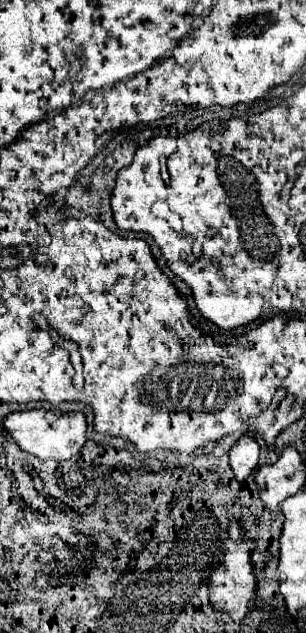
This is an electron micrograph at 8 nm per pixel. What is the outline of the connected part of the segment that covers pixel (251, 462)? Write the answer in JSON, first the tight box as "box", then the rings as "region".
{"box":[230,435,260,481],"region":[[[242,435],[238,443],[230,449],[230,467],[238,481],[244,481],[256,469],[258,457],[260,445],[256,443],[256,439],[250,435]]]}

